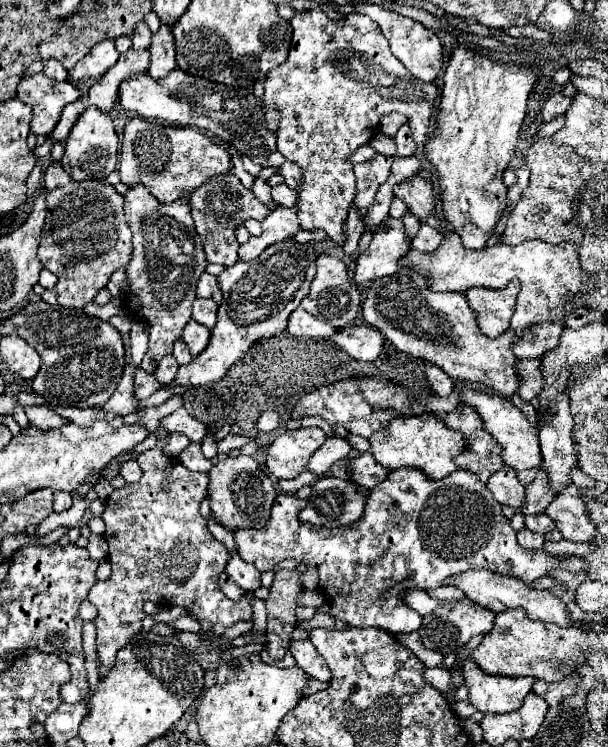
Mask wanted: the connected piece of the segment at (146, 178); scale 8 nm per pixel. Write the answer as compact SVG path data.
M132 118L122 136L118 170L126 186L142 184L162 204L172 204L180 198L190 198L196 188L206 184L212 176L230 174L230 154L226 148L214 144L198 128L176 128L154 120Z

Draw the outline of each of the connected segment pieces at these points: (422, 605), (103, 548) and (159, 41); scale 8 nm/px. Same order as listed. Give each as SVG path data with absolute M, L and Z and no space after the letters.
M412 588L412 590L406 590L404 592L404 596L402 596L402 600L412 608L412 610L416 610L418 614L428 614L428 612L432 612L432 608L438 608L440 606L440 600L434 600L434 598L430 598L424 590L420 590L420 588Z
M92 534L88 538L88 552L90 556L94 556L96 560L104 560L106 558L106 552L108 552L108 544L104 540L104 536L98 536L98 534Z
M162 24L160 30L152 36L150 44L152 52L152 62L148 68L148 74L152 78L164 78L170 70L176 68L176 46L174 46L174 34L172 28Z

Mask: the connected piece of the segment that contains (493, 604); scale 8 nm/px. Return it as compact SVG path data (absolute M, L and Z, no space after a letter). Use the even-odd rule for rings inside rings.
M468 570L468 572L460 572L456 576L450 576L446 580L446 584L460 588L470 600L474 600L480 606L490 608L492 612L504 612L508 608L522 608L526 612L528 618L532 620L542 620L542 622L554 622L554 624L576 624L574 620L570 620L564 602L554 598L548 590L532 590L528 584L524 584L522 580L516 580L512 576L500 576L496 572L490 570Z

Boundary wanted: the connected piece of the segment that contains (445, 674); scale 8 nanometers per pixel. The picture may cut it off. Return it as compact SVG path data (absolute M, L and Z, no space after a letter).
M428 668L424 676L426 676L426 678L430 680L430 684L432 684L434 688L438 688L440 692L450 692L450 690L454 690L454 688L452 688L452 678L450 678L450 670Z

